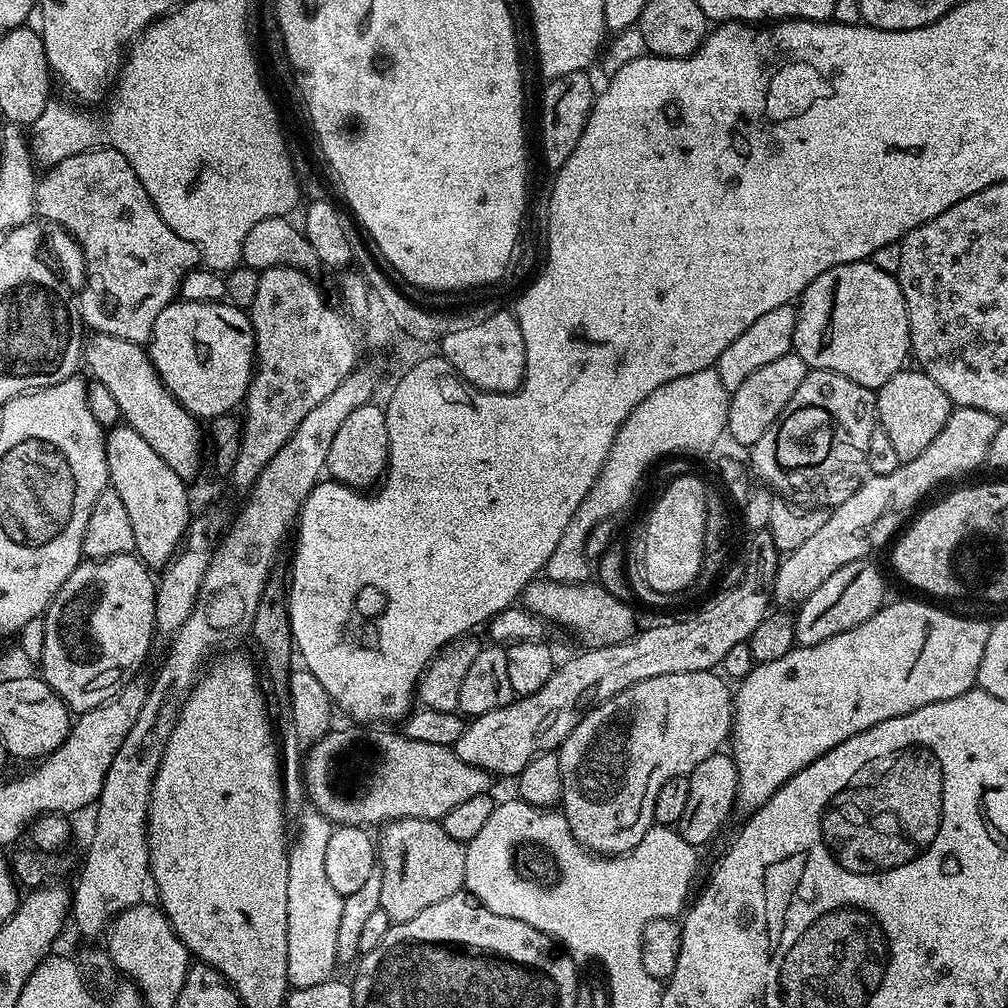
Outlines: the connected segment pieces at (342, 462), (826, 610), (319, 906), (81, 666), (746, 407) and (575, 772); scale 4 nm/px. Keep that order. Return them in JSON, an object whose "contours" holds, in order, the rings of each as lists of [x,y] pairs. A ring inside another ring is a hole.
{"contours":[[[[363,404],[357,410],[351,411],[346,421],[334,434],[330,442],[325,469],[331,479],[339,481],[350,488],[361,490],[373,487],[387,469],[389,452],[389,434],[386,430],[383,407],[378,404]]],[[[871,559],[855,560],[842,570],[834,570],[810,598],[799,605],[795,613],[796,644],[799,647],[814,646],[818,642],[826,642],[826,638],[834,638],[834,634],[842,634],[870,618],[880,608],[884,607],[884,576],[872,565]]],[[[314,806],[305,807],[299,813],[298,819],[300,829],[296,832],[296,841],[293,839],[290,844],[286,886],[286,974],[293,989],[318,986],[318,982],[333,979],[335,972],[332,971],[338,968],[338,925],[344,905],[344,897],[333,889],[326,875],[326,846],[329,845],[334,829],[332,821],[327,820]]],[[[118,554],[117,556],[102,558],[101,560],[85,559],[70,574],[70,578],[66,578],[66,582],[62,582],[58,594],[54,594],[54,598],[43,617],[44,625],[46,626],[46,642],[42,650],[42,658],[38,661],[38,668],[41,668],[39,671],[42,673],[42,679],[60,695],[61,699],[64,700],[64,703],[68,705],[73,713],[88,712],[94,706],[106,702],[111,696],[122,691],[139,673],[136,671],[143,666],[144,659],[148,656],[148,650],[152,646],[152,636],[154,637],[156,632],[156,580],[148,565],[135,554]]],[[[795,354],[774,358],[774,362],[762,366],[762,370],[754,370],[754,374],[750,374],[750,378],[746,378],[746,382],[738,386],[738,390],[730,393],[727,435],[729,437],[732,435],[738,443],[745,446],[756,444],[758,438],[762,438],[762,434],[770,430],[778,414],[782,414],[786,402],[794,398],[794,390],[802,386],[809,371],[808,364],[802,362],[802,358]]],[[[715,671],[687,672],[686,674],[658,674],[658,678],[646,678],[626,690],[622,690],[614,698],[610,698],[605,704],[585,714],[580,719],[578,726],[574,726],[572,733],[565,738],[564,743],[558,749],[560,757],[560,769],[562,770],[562,811],[568,820],[570,830],[576,841],[589,852],[601,856],[622,856],[626,852],[632,852],[642,838],[654,827],[654,802],[658,802],[658,790],[670,782],[670,778],[687,776],[698,766],[698,762],[706,762],[710,754],[721,751],[729,743],[732,726],[734,723],[734,692],[729,681],[723,675]]]]}

